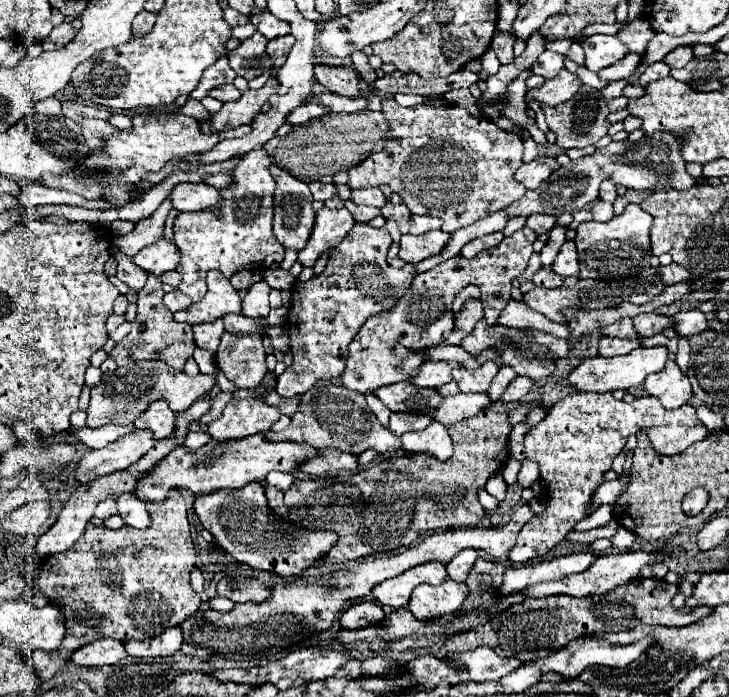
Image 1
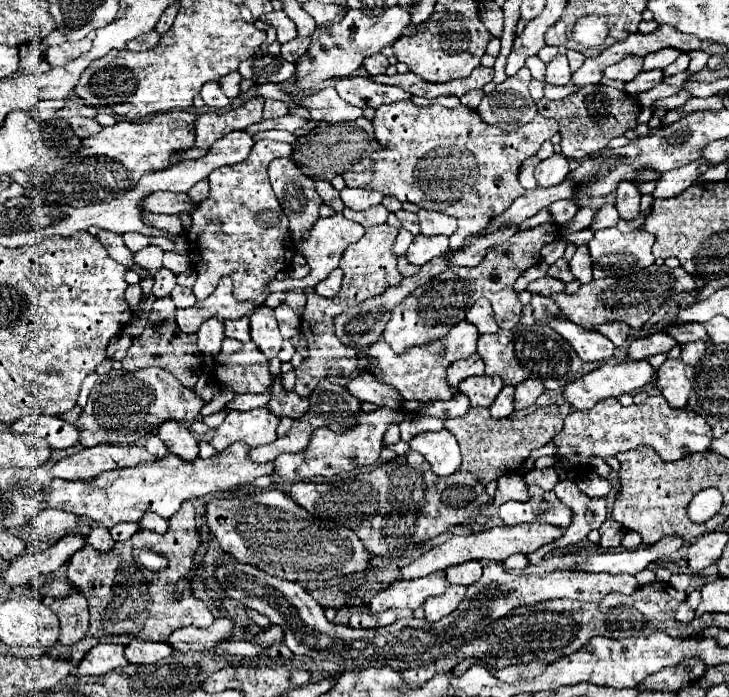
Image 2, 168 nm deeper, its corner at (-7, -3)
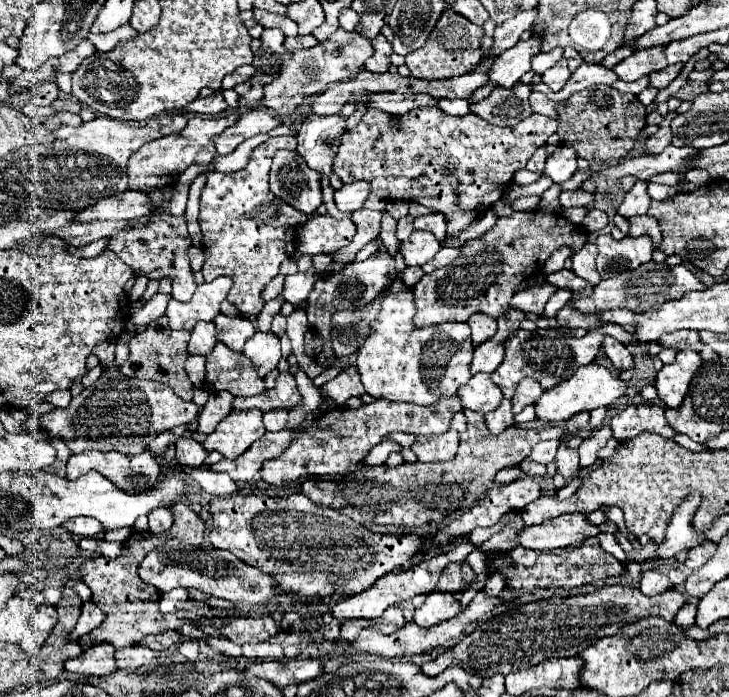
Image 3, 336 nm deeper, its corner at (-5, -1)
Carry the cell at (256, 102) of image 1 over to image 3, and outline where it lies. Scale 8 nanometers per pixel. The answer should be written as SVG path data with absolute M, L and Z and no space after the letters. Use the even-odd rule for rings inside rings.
M230 113L230 115L220 117L220 119L192 117L180 135L178 133L166 135L162 139L156 139L156 141L142 145L142 149L138 149L128 161L128 187L126 189L148 193L152 189L160 189L160 187L168 185L170 181L174 181L192 163L200 163L200 165L210 163L216 155L212 137L220 135L224 129L228 129L236 121L238 121L238 113Z

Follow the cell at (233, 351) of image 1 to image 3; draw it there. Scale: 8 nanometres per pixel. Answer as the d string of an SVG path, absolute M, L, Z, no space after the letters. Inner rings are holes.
M216 343L206 357L206 383L210 391L228 391L232 395L250 397L264 393L264 381L254 373L254 367L242 353L230 351L226 345Z

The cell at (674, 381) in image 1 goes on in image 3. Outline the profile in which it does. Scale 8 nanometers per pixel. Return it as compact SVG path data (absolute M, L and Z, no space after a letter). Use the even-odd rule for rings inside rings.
M684 349L684 351L678 351L674 363L664 365L658 371L656 389L658 389L658 397L664 401L666 407L672 407L672 409L680 407L680 403L688 393L688 385L696 375L696 371L700 369L700 365L702 365L700 353L692 349Z

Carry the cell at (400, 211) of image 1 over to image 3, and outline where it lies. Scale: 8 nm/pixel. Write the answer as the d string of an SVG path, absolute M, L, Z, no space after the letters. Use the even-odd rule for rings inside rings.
M406 215L406 217L402 217L402 219L398 221L398 227L396 227L396 237L398 237L398 241L406 241L406 239L410 237L410 233L414 231L412 221L414 221L414 217L410 217L410 215Z

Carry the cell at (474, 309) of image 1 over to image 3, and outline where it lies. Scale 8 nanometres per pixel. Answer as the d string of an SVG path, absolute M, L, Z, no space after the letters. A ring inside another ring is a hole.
M398 253L396 259L398 277L390 287L382 291L382 311L374 319L372 333L358 351L358 371L366 393L374 399L388 399L394 403L434 405L440 397L454 397L460 385L466 385L472 377L470 361L474 345L470 339L470 327L466 323L446 323L446 327L418 329L412 323L410 313L416 313L414 293L402 281L406 263Z

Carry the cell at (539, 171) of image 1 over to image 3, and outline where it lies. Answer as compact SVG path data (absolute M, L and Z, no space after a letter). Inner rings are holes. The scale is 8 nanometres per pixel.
M556 147L554 155L546 159L546 167L544 173L554 181L554 183L562 183L566 179L570 179L576 171L578 171L578 163L576 163L578 155L572 147Z

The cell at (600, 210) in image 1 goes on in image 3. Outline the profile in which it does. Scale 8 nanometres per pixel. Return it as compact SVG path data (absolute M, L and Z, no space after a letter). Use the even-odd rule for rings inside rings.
M590 209L588 215L586 215L584 221L582 221L582 227L584 227L588 233L598 233L598 231L602 231L606 225L608 225L608 215L606 215L604 211L600 211L600 209Z

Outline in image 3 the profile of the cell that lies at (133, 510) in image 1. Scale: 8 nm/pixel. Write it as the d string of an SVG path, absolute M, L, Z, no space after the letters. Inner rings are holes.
M152 509L148 513L148 521L150 521L150 531L152 533L164 533L172 527L172 511L170 509Z

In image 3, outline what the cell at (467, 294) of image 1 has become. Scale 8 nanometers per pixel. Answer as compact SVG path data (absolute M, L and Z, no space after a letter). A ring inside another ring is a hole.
M482 313L470 317L468 325L472 329L472 341L474 341L474 345L480 345L480 343L488 341L496 333L496 321L492 317L482 315Z

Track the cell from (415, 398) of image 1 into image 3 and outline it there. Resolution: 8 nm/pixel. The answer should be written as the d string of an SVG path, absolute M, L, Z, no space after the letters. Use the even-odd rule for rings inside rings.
M348 367L336 379L324 383L320 387L320 393L322 393L322 397L330 397L336 405L344 405L350 397L360 397L366 391L364 391L364 385L360 381L358 369Z

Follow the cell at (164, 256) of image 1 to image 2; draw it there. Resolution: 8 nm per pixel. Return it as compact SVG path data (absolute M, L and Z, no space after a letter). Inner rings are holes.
M160 267L160 271L156 271L156 277L154 277L154 297L164 297L164 295L170 295L170 291L174 289L176 285L176 275L166 269L166 267Z

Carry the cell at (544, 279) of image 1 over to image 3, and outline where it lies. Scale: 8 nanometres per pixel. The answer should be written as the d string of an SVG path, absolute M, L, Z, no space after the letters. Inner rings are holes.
M544 283L540 287L530 287L530 289L522 289L518 293L514 293L514 297L510 299L510 307L524 311L524 313L536 313L540 315L546 301L550 299L550 295L556 291L556 287Z

